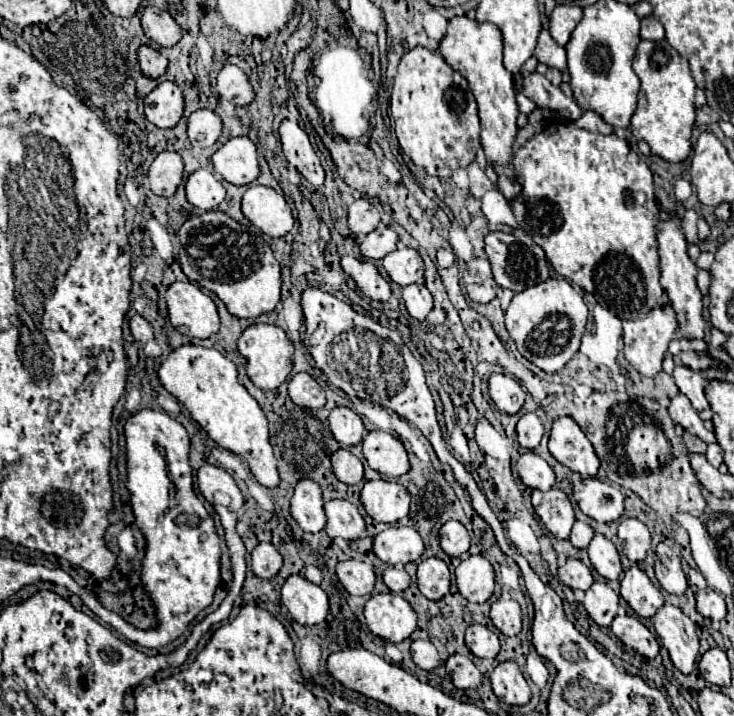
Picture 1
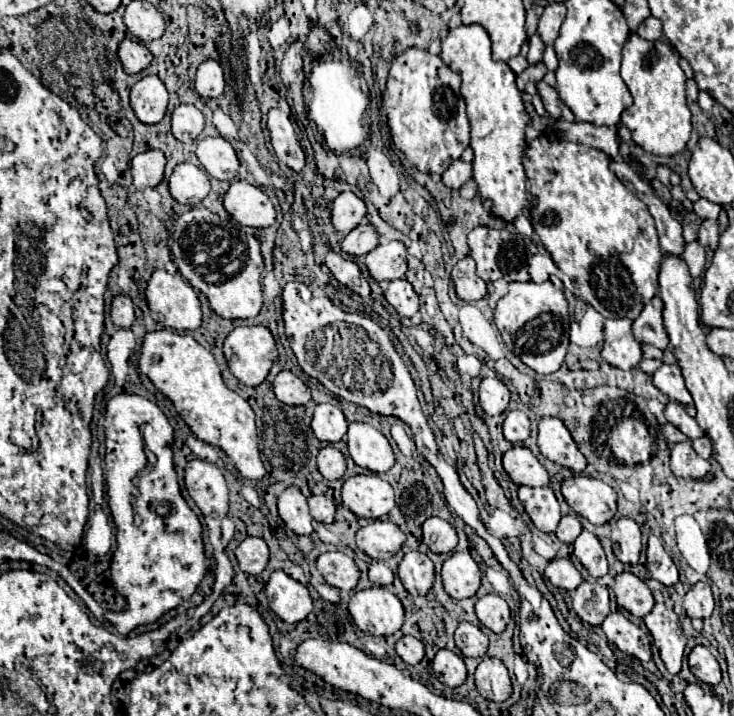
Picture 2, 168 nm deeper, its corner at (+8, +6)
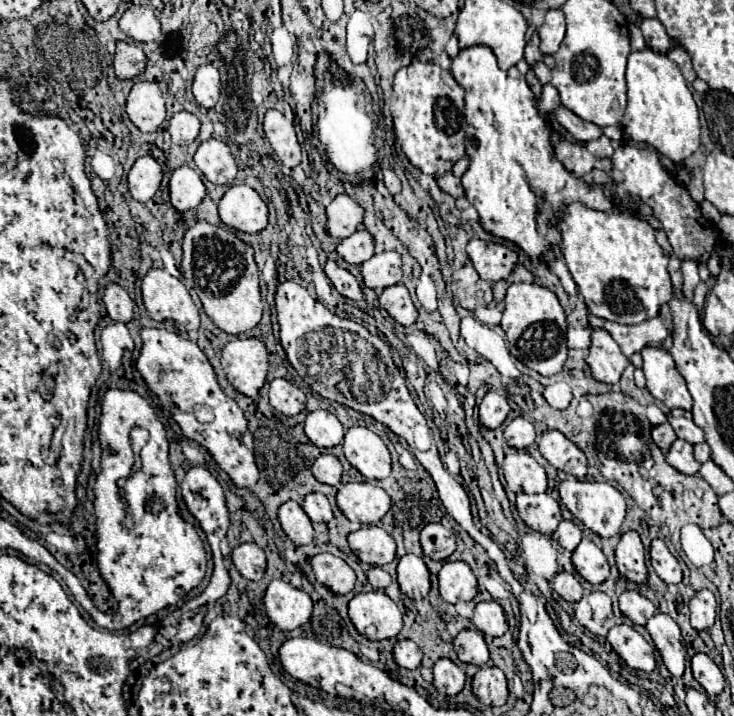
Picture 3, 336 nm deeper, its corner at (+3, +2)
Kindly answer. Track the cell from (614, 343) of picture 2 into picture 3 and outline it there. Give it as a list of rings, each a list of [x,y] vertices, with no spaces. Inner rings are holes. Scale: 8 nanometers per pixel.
[[[597,330],[591,338],[591,348],[589,348],[589,358],[587,358],[593,376],[599,382],[607,384],[617,384],[623,370],[631,364],[631,360],[617,348],[617,342],[609,332]]]

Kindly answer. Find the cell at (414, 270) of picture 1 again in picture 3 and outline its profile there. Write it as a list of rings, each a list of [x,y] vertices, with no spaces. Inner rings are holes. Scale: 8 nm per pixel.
[[[385,250],[381,254],[375,254],[373,258],[361,264],[361,274],[365,286],[373,290],[383,290],[387,286],[399,284],[403,278],[401,254],[397,254],[395,250]]]

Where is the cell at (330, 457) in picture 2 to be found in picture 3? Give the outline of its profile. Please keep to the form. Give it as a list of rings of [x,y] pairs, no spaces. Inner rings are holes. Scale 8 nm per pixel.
[[[321,454],[315,464],[313,464],[313,476],[323,482],[323,484],[331,484],[331,486],[339,486],[341,484],[341,474],[343,474],[343,466],[341,462],[331,456],[331,454]]]

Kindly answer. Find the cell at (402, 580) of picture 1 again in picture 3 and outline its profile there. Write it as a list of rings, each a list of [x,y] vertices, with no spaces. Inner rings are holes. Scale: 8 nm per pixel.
[[[371,568],[367,572],[367,580],[371,582],[371,586],[375,588],[387,588],[391,584],[391,576],[389,572],[385,572],[383,568]]]

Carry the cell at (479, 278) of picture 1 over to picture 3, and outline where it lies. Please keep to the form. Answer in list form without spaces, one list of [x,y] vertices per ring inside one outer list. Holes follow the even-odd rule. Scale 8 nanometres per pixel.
[[[471,264],[453,272],[453,296],[459,298],[459,304],[467,310],[487,306],[493,300],[491,284],[481,280],[477,270]]]

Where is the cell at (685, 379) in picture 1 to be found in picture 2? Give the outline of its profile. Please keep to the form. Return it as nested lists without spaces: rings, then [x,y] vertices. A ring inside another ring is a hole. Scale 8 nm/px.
[[[662,364],[654,374],[652,374],[654,386],[664,392],[670,400],[676,400],[680,404],[692,404],[692,396],[684,386],[682,372],[676,364]]]

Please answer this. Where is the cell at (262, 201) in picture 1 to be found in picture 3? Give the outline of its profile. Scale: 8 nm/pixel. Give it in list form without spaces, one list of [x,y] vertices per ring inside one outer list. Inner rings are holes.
[[[231,186],[219,202],[221,220],[241,232],[261,232],[267,226],[267,204],[249,186]]]

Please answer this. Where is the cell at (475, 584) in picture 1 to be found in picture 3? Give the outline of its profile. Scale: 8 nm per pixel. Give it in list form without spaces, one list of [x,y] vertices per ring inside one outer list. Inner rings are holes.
[[[445,562],[439,572],[439,592],[445,602],[469,602],[477,596],[477,578],[465,562]]]

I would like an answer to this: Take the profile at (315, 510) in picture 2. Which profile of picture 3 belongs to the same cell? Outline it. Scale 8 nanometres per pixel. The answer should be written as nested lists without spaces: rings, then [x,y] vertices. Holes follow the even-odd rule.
[[[313,492],[303,500],[303,510],[307,512],[307,516],[311,518],[311,522],[329,522],[333,520],[333,512],[331,512],[331,504],[325,498],[325,494],[321,492]]]

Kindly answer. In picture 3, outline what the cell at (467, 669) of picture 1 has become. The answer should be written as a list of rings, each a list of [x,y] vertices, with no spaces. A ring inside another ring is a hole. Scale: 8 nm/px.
[[[441,658],[435,662],[433,676],[435,676],[433,680],[435,688],[445,696],[457,696],[467,680],[467,674],[449,658]]]

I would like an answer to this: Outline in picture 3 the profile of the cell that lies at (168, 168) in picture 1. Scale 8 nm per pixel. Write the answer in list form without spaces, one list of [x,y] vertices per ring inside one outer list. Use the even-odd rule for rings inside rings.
[[[143,156],[133,164],[127,180],[133,198],[139,202],[147,202],[159,190],[159,184],[163,180],[163,170],[153,156]]]

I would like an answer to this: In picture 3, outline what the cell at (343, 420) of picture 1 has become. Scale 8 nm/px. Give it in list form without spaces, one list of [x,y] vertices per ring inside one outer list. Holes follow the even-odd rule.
[[[315,410],[307,414],[305,434],[317,448],[333,448],[343,442],[345,428],[329,410]]]

